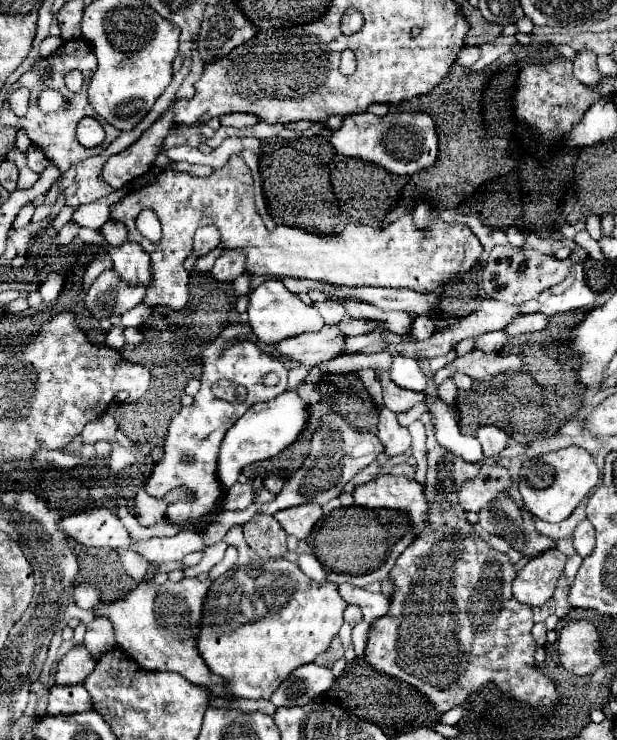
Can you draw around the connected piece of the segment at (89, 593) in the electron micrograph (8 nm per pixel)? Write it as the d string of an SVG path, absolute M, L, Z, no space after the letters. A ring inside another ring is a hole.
M78 585L74 589L74 601L80 609L92 609L94 605L100 603L100 591L94 589L92 585Z

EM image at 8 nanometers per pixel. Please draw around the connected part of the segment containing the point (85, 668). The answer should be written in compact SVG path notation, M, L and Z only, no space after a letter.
M76 645L58 661L56 683L78 685L94 671L94 665L96 665L96 657L92 657L84 645Z

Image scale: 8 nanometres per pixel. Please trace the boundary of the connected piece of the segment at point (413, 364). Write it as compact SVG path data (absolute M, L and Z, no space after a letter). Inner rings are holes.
M396 355L390 365L390 379L392 379L392 383L396 383L402 389L424 393L428 387L430 375L418 365L416 359Z

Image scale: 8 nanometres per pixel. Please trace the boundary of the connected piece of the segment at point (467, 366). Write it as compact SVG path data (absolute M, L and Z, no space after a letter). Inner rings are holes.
M476 349L474 353L468 353L464 357L458 357L456 361L448 363L446 367L442 367L440 371L434 373L434 383L440 385L444 379L452 377L452 371L462 371L472 379L492 379L496 377L502 369L508 367L520 367L520 361L506 361L502 359L500 353L484 353L480 349Z

